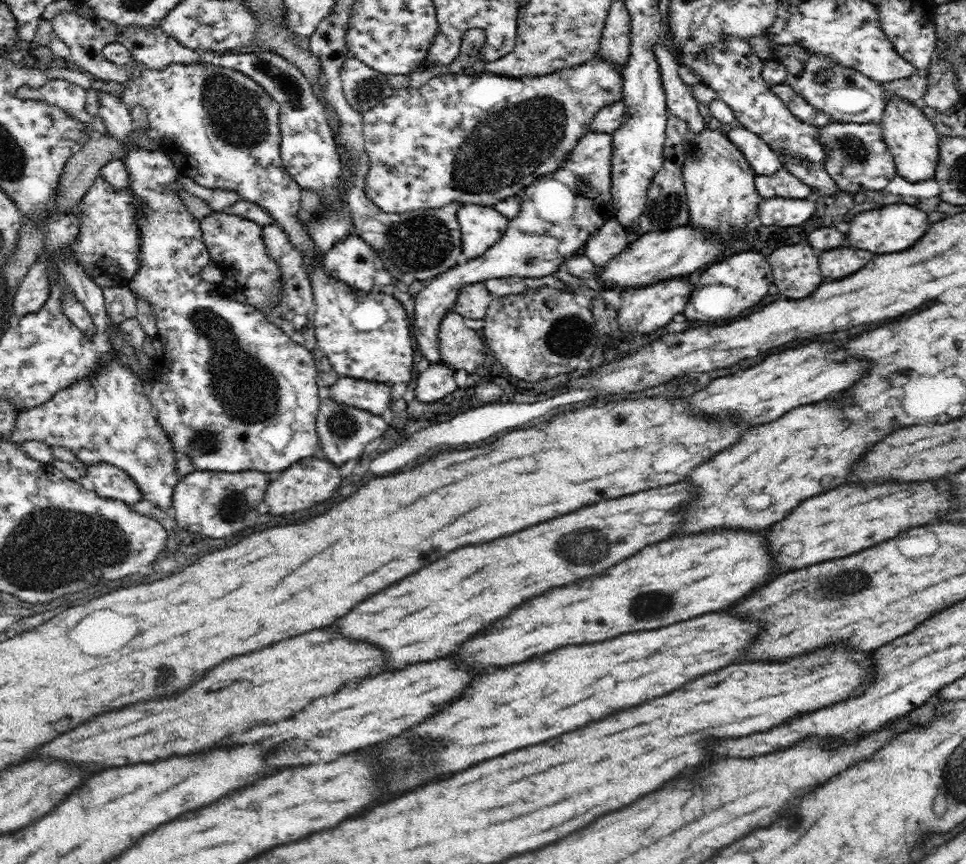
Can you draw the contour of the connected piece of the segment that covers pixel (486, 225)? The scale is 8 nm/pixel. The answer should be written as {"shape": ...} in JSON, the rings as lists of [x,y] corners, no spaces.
{"shape":[[[462,205],[457,212],[461,228],[461,249],[468,259],[482,256],[506,232],[508,217],[494,206]]]}

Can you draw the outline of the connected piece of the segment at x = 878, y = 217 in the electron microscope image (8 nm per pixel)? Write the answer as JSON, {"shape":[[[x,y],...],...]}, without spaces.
{"shape":[[[890,204],[890,206],[882,206],[878,210],[868,210],[868,212],[856,214],[850,222],[846,236],[850,240],[850,246],[866,248],[874,254],[900,252],[900,250],[914,246],[914,242],[918,242],[922,238],[922,234],[926,232],[926,222],[928,222],[928,216],[922,210],[908,206],[908,204]]]}

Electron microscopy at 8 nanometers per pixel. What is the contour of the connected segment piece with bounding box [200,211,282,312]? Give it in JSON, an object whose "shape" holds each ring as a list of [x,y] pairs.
{"shape":[[[223,211],[208,214],[200,221],[200,226],[211,260],[222,267],[224,278],[232,275],[236,279],[236,284],[241,286],[240,290],[252,307],[262,312],[273,309],[282,292],[281,272],[266,250],[262,227],[254,221]]]}

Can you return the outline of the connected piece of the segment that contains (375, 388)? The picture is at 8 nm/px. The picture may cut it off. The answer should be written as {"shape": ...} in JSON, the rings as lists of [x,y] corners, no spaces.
{"shape":[[[350,376],[339,377],[329,387],[330,398],[342,405],[355,406],[367,410],[372,414],[381,415],[386,408],[393,407],[391,395],[392,384],[352,378]]]}

